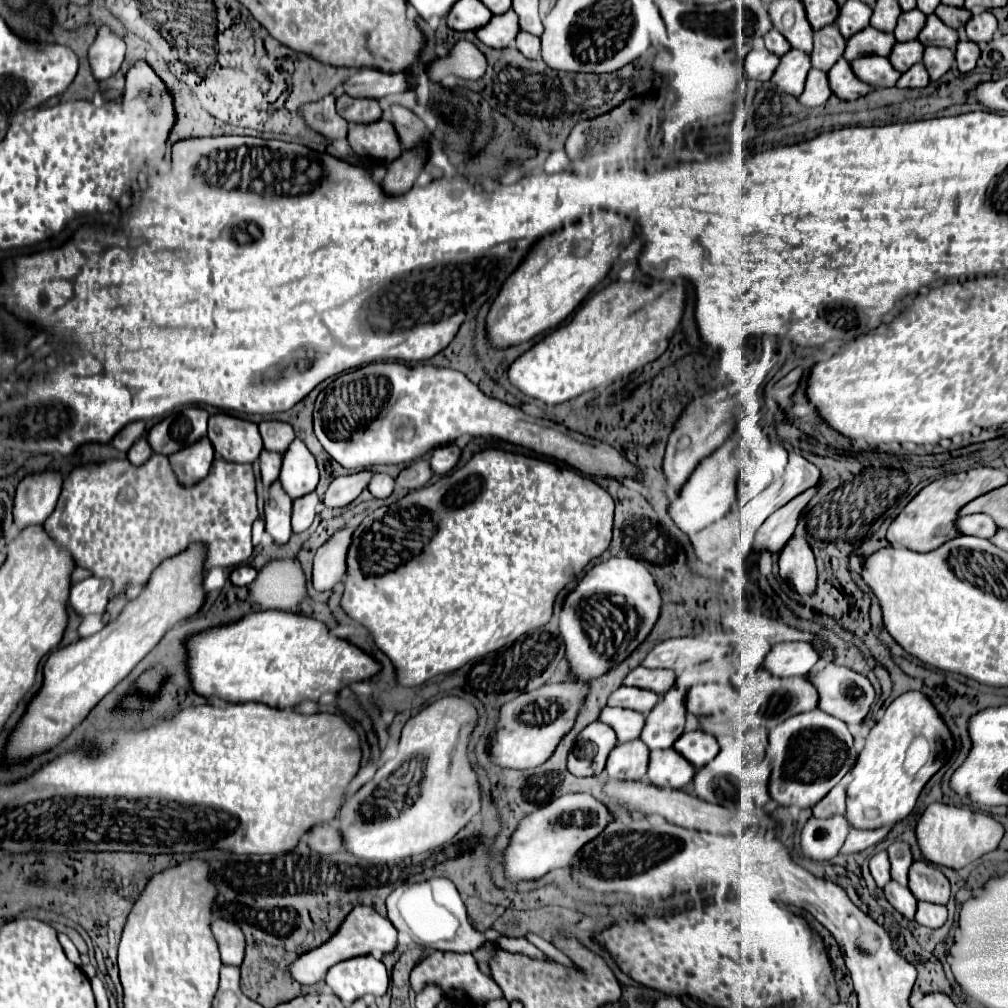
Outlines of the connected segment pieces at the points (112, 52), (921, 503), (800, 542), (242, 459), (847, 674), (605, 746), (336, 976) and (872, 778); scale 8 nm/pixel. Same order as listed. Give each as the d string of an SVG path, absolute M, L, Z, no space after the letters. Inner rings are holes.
M99 24L97 38L89 48L89 64L93 78L101 82L113 76L121 68L123 56L125 56L123 38L117 36L107 24Z
M983 466L937 478L931 484L923 486L923 490L919 490L907 502L907 506L889 522L885 538L891 546L903 546L913 552L931 552L939 548L939 544L959 536L959 532L955 532L953 520L957 518L957 510L967 500L973 500L975 496L979 496L979 492L989 492L989 488L997 488L999 484L1005 482L1007 482L1007 474L1003 470L993 470Z
M793 536L793 540L787 542L779 554L779 576L787 580L801 596L813 596L817 592L815 558L803 538Z
M229 414L209 418L209 440L223 460L235 464L251 464L263 450L257 424Z
M823 664L817 670L813 670L807 680L815 686L815 690L819 694L817 708L835 716L835 718L839 718L839 720L843 720L849 726L859 724L867 716L867 712L873 704L873 698L875 698L875 690L865 676L857 674L851 668L839 666L839 664Z
M593 722L583 728L569 752L567 768L575 776L597 776L605 768L607 754L617 744L615 732L607 724Z
M357 956L331 966L325 982L345 1006L351 1006L367 994L383 996L387 992L389 976L381 960L373 956Z
M907 692L897 700L893 700L887 706L883 718L871 728L865 748L851 770L853 780L847 786L847 810L845 810L849 826L859 830L877 830L883 826L895 826L899 820L909 816L909 812L915 808L921 788L945 764L947 746L949 750L953 748L951 734L925 694ZM917 736L925 736L933 744L933 754L927 760L927 768L921 768L915 776L907 776L903 770L905 750Z

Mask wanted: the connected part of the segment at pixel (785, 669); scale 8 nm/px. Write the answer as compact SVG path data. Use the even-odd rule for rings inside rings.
M781 642L771 646L763 668L777 678L805 676L817 664L819 654L809 642Z

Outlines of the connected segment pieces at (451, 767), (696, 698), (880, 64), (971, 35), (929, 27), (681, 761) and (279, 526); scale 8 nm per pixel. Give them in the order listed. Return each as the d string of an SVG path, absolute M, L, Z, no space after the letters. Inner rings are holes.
M441 698L421 710L417 716L409 718L403 726L397 754L375 772L371 782L361 786L359 792L343 802L337 814L343 848L360 860L393 866L409 856L435 850L451 840L471 820L471 816L479 812L481 806L477 778L467 760L467 742L475 722L475 708L461 698Z
M699 684L689 688L685 696L685 708L693 716L705 716L707 712L719 712L733 702L735 688L721 684Z
M863 56L851 62L855 76L871 88L891 88L899 80L899 72L883 56Z
M983 10L981 14L975 14L969 18L965 30L967 30L967 38L971 42L977 42L977 44L987 42L993 38L993 34L997 30L997 20L989 10Z
M929 14L923 30L917 36L917 40L923 46L947 46L947 48L953 48L955 50L955 44L959 40L959 34L955 30L947 28L935 14Z
M669 748L667 752L651 750L647 780L659 784L661 788L683 788L695 774L691 762L687 762L679 752Z
M279 482L269 488L269 500L265 504L265 530L279 546L287 544L291 538L291 498L283 492Z

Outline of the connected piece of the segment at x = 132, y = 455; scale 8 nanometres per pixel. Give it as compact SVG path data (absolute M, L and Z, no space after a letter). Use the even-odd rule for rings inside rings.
M139 438L139 440L129 448L127 460L131 460L133 466L141 466L141 464L145 464L145 462L149 460L151 454L153 454L153 452L151 452L151 446L147 444L147 440L145 440L145 438Z

